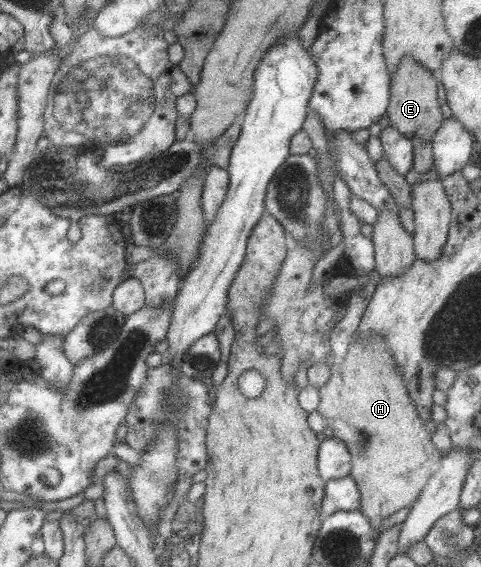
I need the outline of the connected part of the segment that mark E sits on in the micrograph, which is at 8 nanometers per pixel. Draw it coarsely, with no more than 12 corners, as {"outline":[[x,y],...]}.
{"outline":[[404,56],[389,78],[389,124],[410,141],[443,120],[436,73]]}

